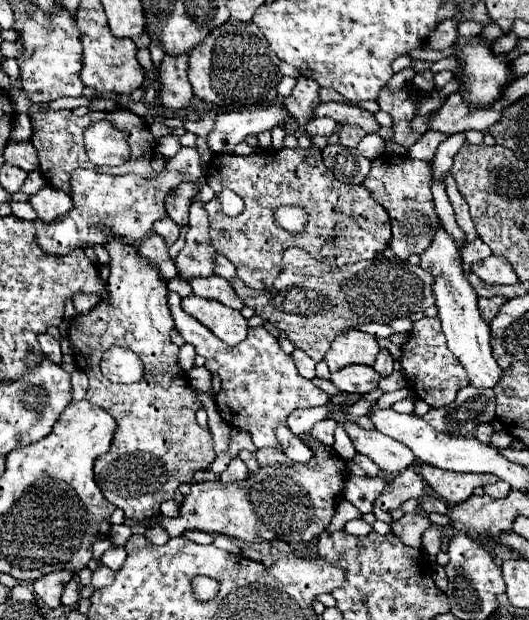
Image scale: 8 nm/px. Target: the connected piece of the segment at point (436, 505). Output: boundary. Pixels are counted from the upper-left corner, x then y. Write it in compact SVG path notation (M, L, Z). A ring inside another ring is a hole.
M426 497L426 499L422 499L420 501L420 507L422 507L422 511L426 511L426 513L446 513L448 511L448 503L444 503L442 499L438 499L438 497Z

